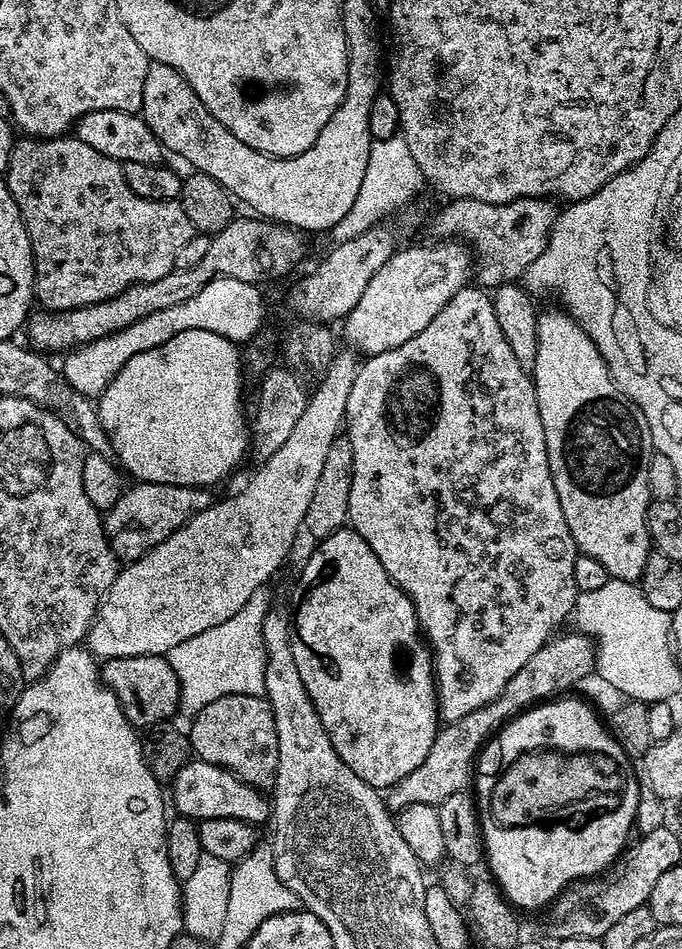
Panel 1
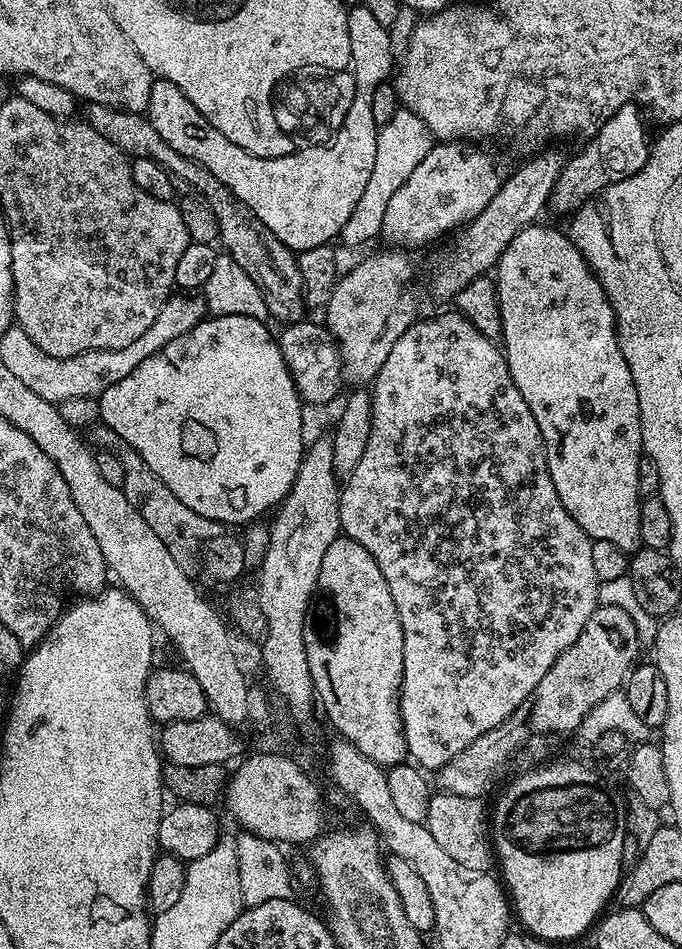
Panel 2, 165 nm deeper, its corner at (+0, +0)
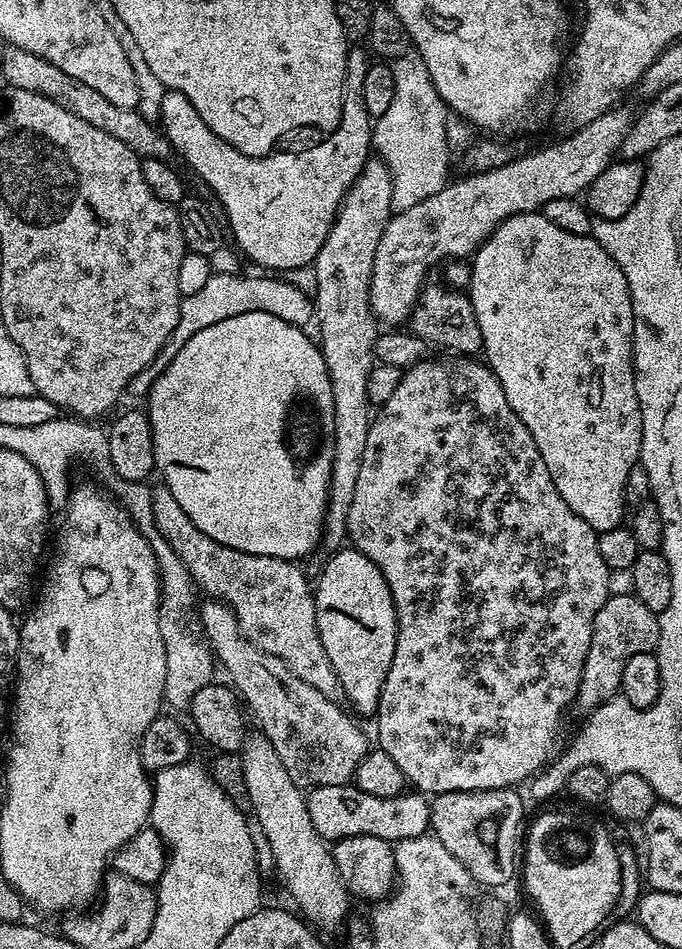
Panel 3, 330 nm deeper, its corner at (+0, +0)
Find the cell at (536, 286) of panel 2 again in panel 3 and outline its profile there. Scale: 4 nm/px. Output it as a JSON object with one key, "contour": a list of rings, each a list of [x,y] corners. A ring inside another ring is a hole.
{"contour":[[[523,212],[506,218],[484,239],[483,244],[471,257],[470,263],[472,263],[470,295],[474,314],[478,318],[478,330],[482,330],[483,359],[498,378],[506,394],[506,402],[510,402],[514,414],[518,414],[526,430],[530,430],[538,446],[538,454],[542,454],[542,462],[546,462],[546,470],[550,470],[550,478],[554,478],[554,486],[558,486],[558,494],[562,494],[566,506],[570,506],[570,510],[574,510],[574,514],[578,514],[578,518],[586,521],[598,534],[621,527],[623,520],[620,519],[623,516],[625,519],[626,516],[624,503],[626,474],[630,474],[630,470],[639,461],[642,446],[642,414],[636,393],[636,367],[632,365],[634,310],[626,274],[622,274],[618,262],[614,262],[614,258],[610,258],[610,254],[606,254],[606,250],[602,250],[602,246],[590,234],[584,233],[583,236],[580,232],[571,232],[570,229],[547,220],[540,212]]]}

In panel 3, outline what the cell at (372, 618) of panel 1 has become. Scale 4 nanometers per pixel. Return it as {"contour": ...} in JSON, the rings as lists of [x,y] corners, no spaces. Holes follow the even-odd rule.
{"contour":[[[344,546],[329,556],[332,557],[325,562],[324,569],[320,572],[320,581],[315,581],[314,584],[318,634],[322,638],[322,646],[326,646],[326,658],[330,658],[330,666],[334,666],[334,674],[338,674],[343,697],[346,700],[348,698],[362,715],[371,717],[380,706],[384,679],[394,658],[396,607],[382,570],[370,562],[366,554],[357,548]]]}

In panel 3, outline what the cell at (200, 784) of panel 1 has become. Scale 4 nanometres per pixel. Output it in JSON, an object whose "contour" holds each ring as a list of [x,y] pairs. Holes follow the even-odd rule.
{"contour":[[[351,783],[338,786],[321,786],[307,793],[310,822],[323,840],[335,842],[351,836],[373,836],[389,842],[399,842],[406,838],[418,838],[430,828],[429,797],[419,790],[405,790],[399,796],[374,798]]]}

